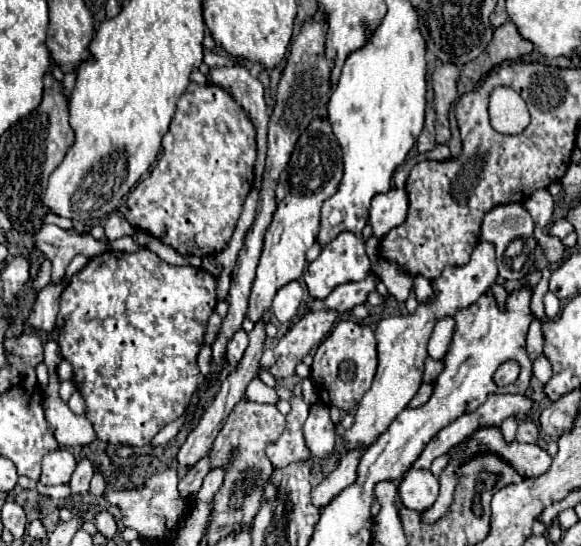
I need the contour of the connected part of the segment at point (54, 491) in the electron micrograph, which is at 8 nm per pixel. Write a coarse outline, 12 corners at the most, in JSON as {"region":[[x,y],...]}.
{"region":[[37,481],[44,497],[68,497],[69,484],[46,486]]}

